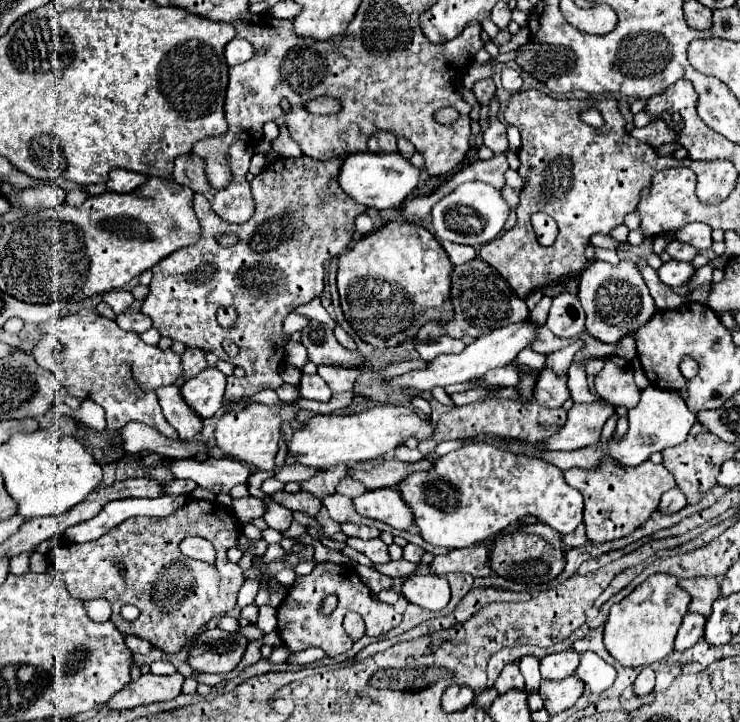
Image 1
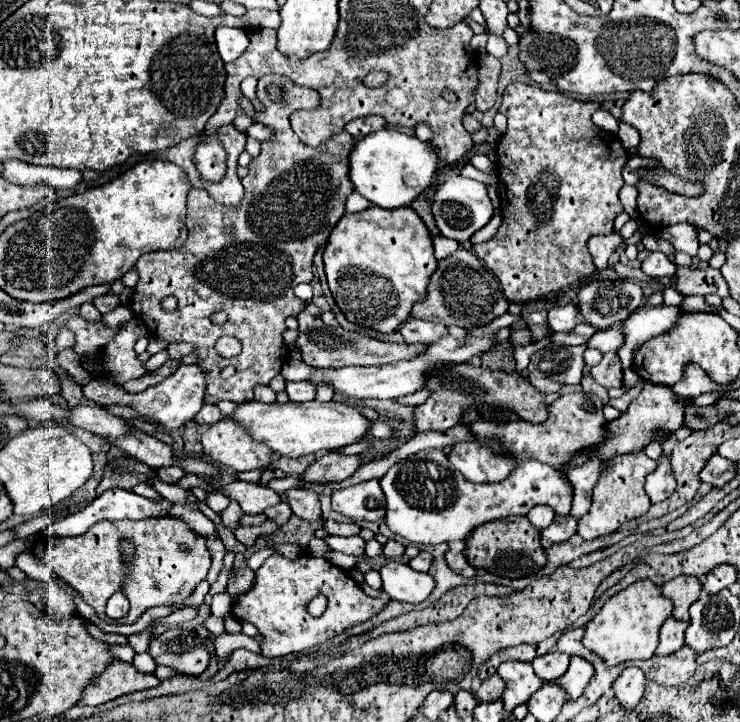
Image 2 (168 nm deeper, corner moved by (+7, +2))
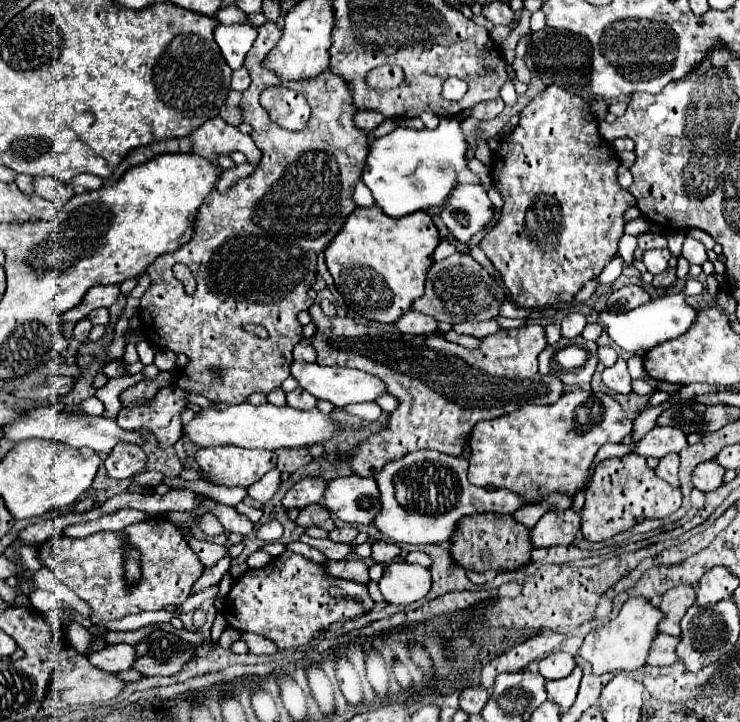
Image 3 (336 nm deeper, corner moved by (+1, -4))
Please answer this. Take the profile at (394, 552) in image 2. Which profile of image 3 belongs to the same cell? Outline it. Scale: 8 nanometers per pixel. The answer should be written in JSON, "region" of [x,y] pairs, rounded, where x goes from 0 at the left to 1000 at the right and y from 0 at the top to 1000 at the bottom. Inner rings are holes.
{"region":[[[511,749],[511,752],[503,755],[503,777],[505,777],[505,780],[524,783],[524,780],[530,780],[538,769],[541,769],[541,758],[538,758],[535,752]]]}

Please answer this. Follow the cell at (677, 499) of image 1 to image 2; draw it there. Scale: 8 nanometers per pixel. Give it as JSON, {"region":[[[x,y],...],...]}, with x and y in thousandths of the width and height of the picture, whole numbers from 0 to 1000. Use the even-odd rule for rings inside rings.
{"region":[[[895,627],[886,650],[873,661],[873,683],[881,691],[881,697],[892,697],[911,683],[911,675],[914,675],[914,663],[908,658],[905,639],[900,627]]]}

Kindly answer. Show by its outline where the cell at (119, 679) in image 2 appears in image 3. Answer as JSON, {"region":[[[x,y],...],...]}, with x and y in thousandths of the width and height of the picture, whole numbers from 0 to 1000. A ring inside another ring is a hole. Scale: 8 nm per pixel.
{"region":[[[89,896],[81,907],[84,907],[81,921],[78,921],[73,940],[70,940],[70,949],[68,949],[68,965],[70,968],[84,968],[92,976],[124,976],[124,974],[138,976],[138,974],[159,965],[159,960],[170,952],[170,946],[162,943],[154,932],[146,932],[146,929],[127,924],[119,916],[119,910],[103,904],[97,896]]]}

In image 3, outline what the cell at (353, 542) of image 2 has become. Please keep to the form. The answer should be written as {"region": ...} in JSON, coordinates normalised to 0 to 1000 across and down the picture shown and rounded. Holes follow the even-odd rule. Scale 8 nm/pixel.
{"region":[[[408,741],[405,749],[427,758],[427,760],[432,760],[449,777],[462,777],[462,774],[468,774],[470,769],[476,769],[481,763],[478,752],[470,755],[470,752],[454,752],[454,749],[446,749],[446,747],[422,747],[416,741]]]}

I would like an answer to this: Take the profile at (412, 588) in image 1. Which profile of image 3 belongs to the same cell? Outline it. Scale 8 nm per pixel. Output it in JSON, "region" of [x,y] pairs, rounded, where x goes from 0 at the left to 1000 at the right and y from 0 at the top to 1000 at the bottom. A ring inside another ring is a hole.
{"region":[[[532,777],[519,785],[519,796],[511,807],[519,830],[532,838],[551,838],[573,830],[581,819],[581,791],[568,783]]]}

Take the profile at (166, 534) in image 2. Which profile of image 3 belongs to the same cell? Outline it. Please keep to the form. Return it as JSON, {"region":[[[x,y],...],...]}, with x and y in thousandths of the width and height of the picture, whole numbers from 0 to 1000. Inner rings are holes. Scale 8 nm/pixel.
{"region":[[[203,716],[195,724],[176,727],[168,741],[192,763],[192,802],[178,816],[168,813],[168,758],[157,738],[127,738],[114,747],[78,741],[51,758],[54,777],[68,785],[76,802],[122,835],[127,863],[165,857],[192,846],[214,846],[224,838],[246,838],[276,791],[268,769],[249,752],[243,735],[224,716]]]}

